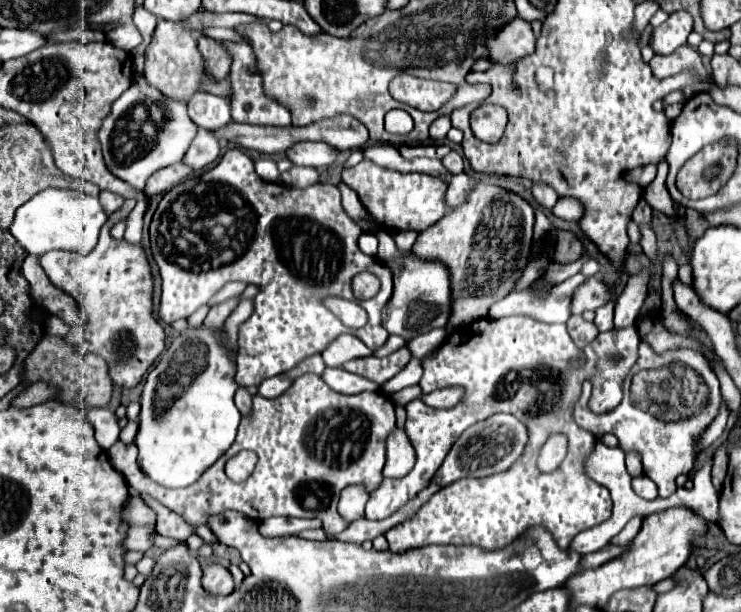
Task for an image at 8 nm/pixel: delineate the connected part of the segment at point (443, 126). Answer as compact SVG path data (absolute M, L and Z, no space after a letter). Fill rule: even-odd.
M439 116L439 118L431 124L431 138L433 138L433 140L445 140L449 130L451 130L451 120L449 120L449 116Z

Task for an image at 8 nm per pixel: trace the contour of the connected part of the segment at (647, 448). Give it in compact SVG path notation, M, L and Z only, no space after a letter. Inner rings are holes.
M641 342L639 344L639 358L633 364L630 374L624 381L623 392L623 400L621 400L619 406L615 406L615 410L605 412L605 414L595 414L595 412L589 410L591 384L585 382L581 398L577 400L573 418L581 428L593 432L597 438L601 438L605 432L611 432L611 434L615 434L619 438L619 446L621 448L625 448L625 450L635 450L637 448L637 454L641 456L641 462L643 462L643 472L657 484L659 494L673 494L677 490L675 478L679 474L689 474L693 470L693 466L695 466L695 460L697 460L697 438L701 436L701 430L705 430L713 422L717 412L719 412L719 406L723 402L721 392L719 392L719 380L717 380L715 372L711 370L707 358L703 354L699 354L697 350L669 350L665 354L657 354L653 348L647 346L647 342ZM675 360L691 366L697 374L701 374L705 378L705 382L709 386L709 406L705 410L697 410L697 414L691 414L689 418L683 418L679 422L661 422L661 420L653 418L651 414L645 414L643 410L637 410L631 404L629 384L631 384L631 378L637 372L649 370L649 368L661 368L661 366L667 366L667 364L671 364Z

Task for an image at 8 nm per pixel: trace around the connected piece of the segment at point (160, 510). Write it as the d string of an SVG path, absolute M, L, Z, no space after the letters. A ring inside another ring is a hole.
M143 494L145 500L149 502L149 506L157 512L157 528L159 528L159 534L161 536L167 536L167 538L175 538L175 540L181 540L185 542L191 534L195 534L195 526L187 524L179 514L167 510L163 504L159 504L155 498Z

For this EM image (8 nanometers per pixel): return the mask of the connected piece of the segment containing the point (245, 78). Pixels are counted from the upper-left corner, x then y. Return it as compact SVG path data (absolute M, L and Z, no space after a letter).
M221 42L225 50L229 50L231 56L231 86L233 86L233 102L231 104L231 118L233 122L245 122L245 124L265 124L265 126L291 126L291 114L287 108L279 106L275 100L267 98L263 94L261 76L255 70L255 56L249 44L245 42Z

